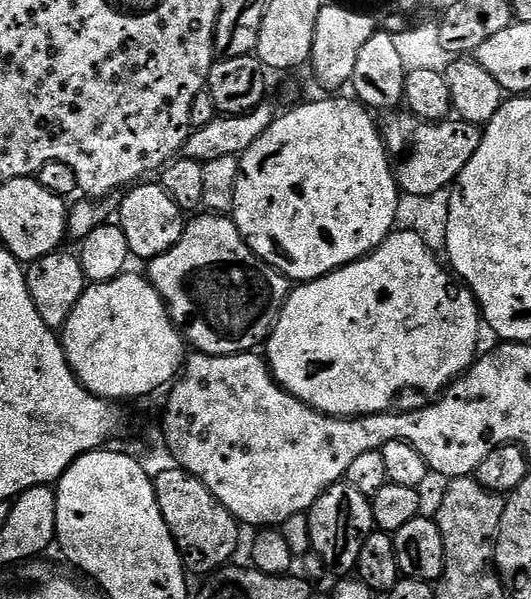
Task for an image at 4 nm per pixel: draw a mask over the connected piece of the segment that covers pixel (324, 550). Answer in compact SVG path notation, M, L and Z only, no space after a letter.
M339 482L312 505L309 515L310 546L322 555L322 560L330 568L339 568L342 574L355 567L360 558L364 542L375 531L374 506L371 497L365 495L352 484Z

